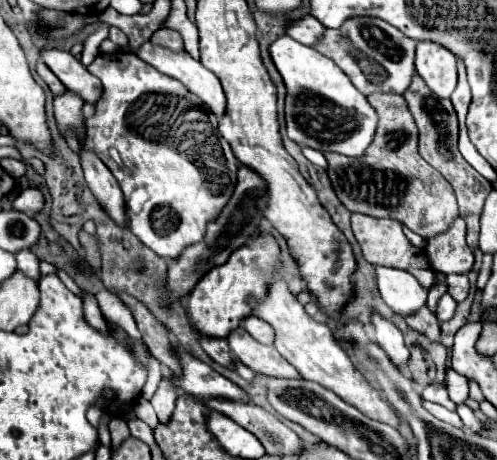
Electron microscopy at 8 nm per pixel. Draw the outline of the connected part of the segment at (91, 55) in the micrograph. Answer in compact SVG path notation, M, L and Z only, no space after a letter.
M102 24L92 36L86 38L86 42L84 42L84 50L82 50L82 64L84 64L84 66L88 66L88 64L96 58L100 42L108 36L108 28L110 28L108 24Z

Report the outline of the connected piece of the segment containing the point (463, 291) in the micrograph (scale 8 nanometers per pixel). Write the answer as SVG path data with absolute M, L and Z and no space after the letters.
M456 274L448 276L448 294L450 294L458 304L466 300L468 292L470 292L468 276L464 276L464 274L460 274L460 276L456 276Z

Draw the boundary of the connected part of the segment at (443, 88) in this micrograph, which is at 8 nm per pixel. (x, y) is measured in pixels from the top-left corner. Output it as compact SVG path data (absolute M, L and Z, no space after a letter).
M418 42L416 72L424 78L434 94L438 94L440 98L452 96L458 82L458 68L456 56L450 50L434 42Z

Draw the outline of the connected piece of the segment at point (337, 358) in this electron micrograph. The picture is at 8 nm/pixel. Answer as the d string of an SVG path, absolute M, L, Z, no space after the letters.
M276 278L270 284L270 298L262 304L254 304L254 314L262 320L266 320L276 330L274 346L276 350L300 372L304 380L318 382L320 386L332 390L338 394L346 404L358 408L362 414L366 414L372 420L390 424L394 428L400 426L400 418L396 412L384 402L382 394L364 378L364 374L352 364L348 354L344 352L342 344L336 340L334 332L328 328L328 324L314 320L304 312L304 306L290 294L286 282L282 278Z

